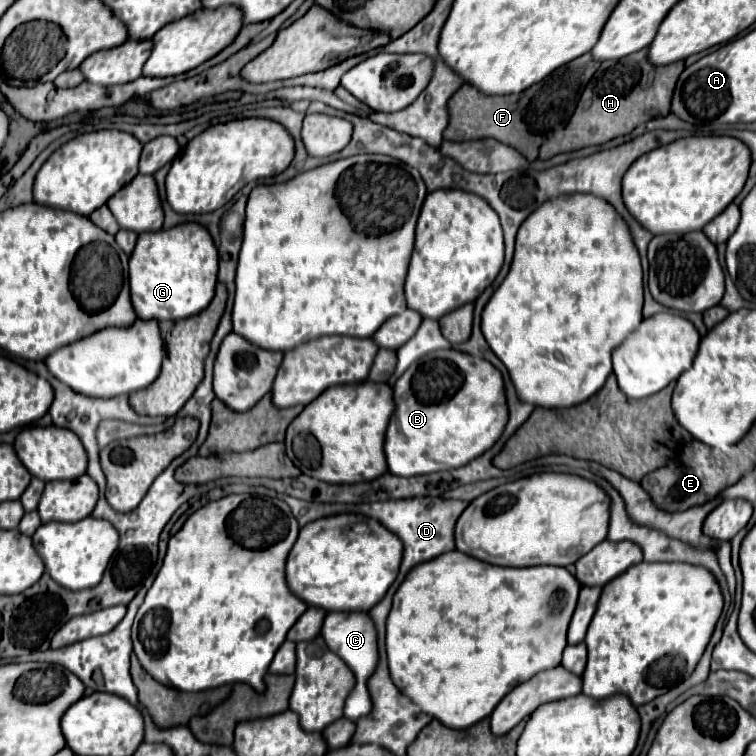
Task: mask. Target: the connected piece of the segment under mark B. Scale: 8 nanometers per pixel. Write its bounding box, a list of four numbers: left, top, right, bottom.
[385,350,509,476]

